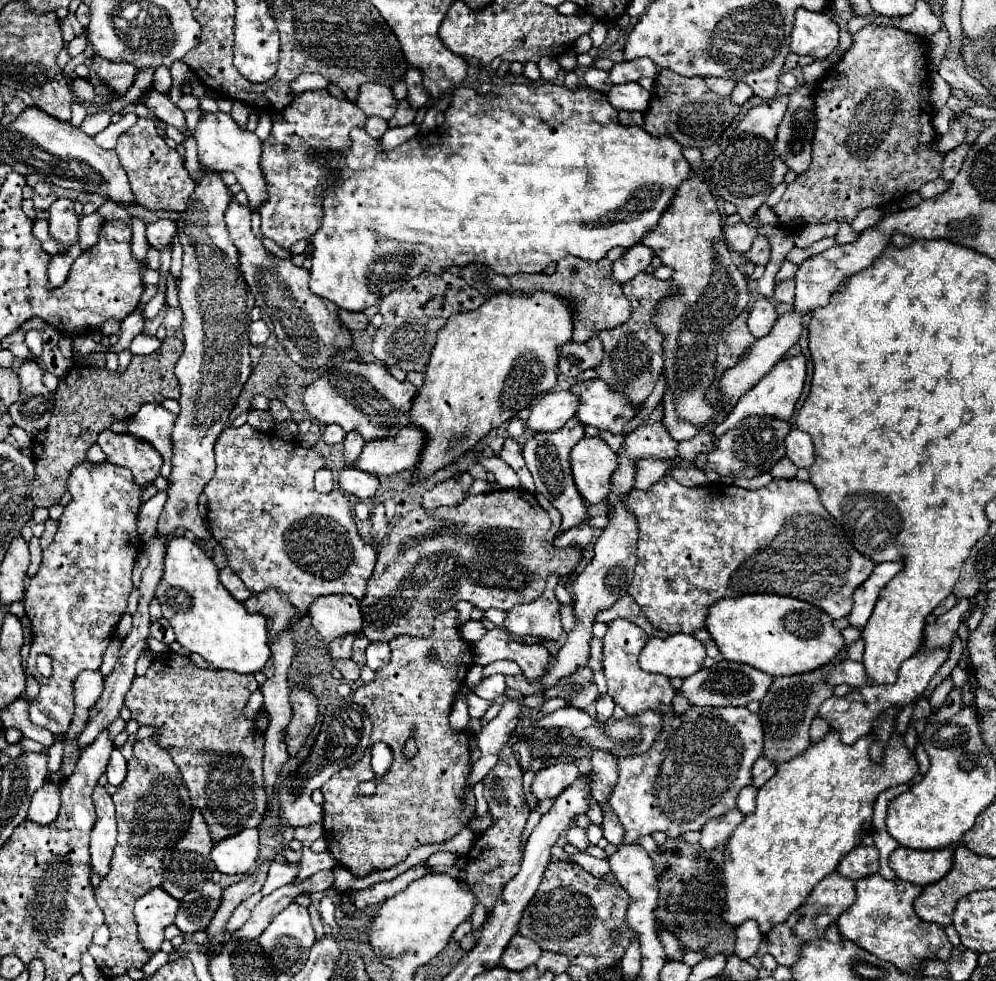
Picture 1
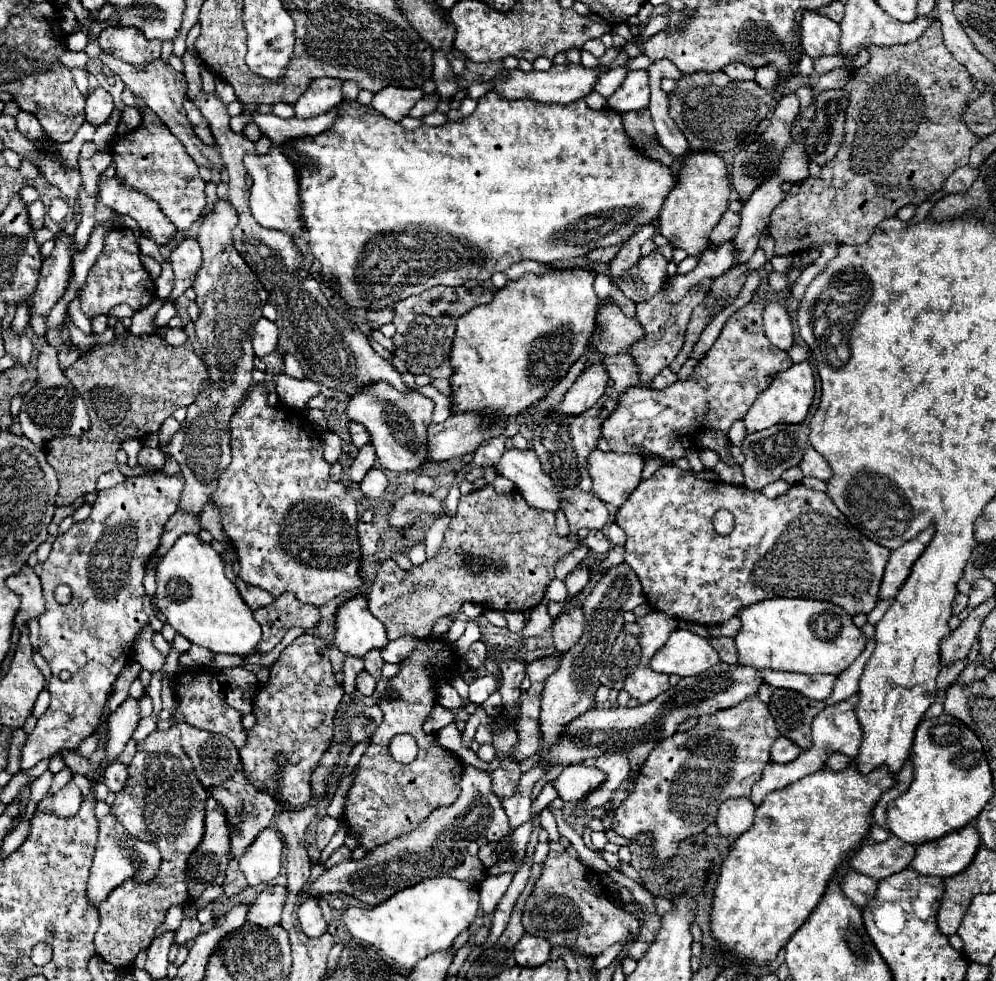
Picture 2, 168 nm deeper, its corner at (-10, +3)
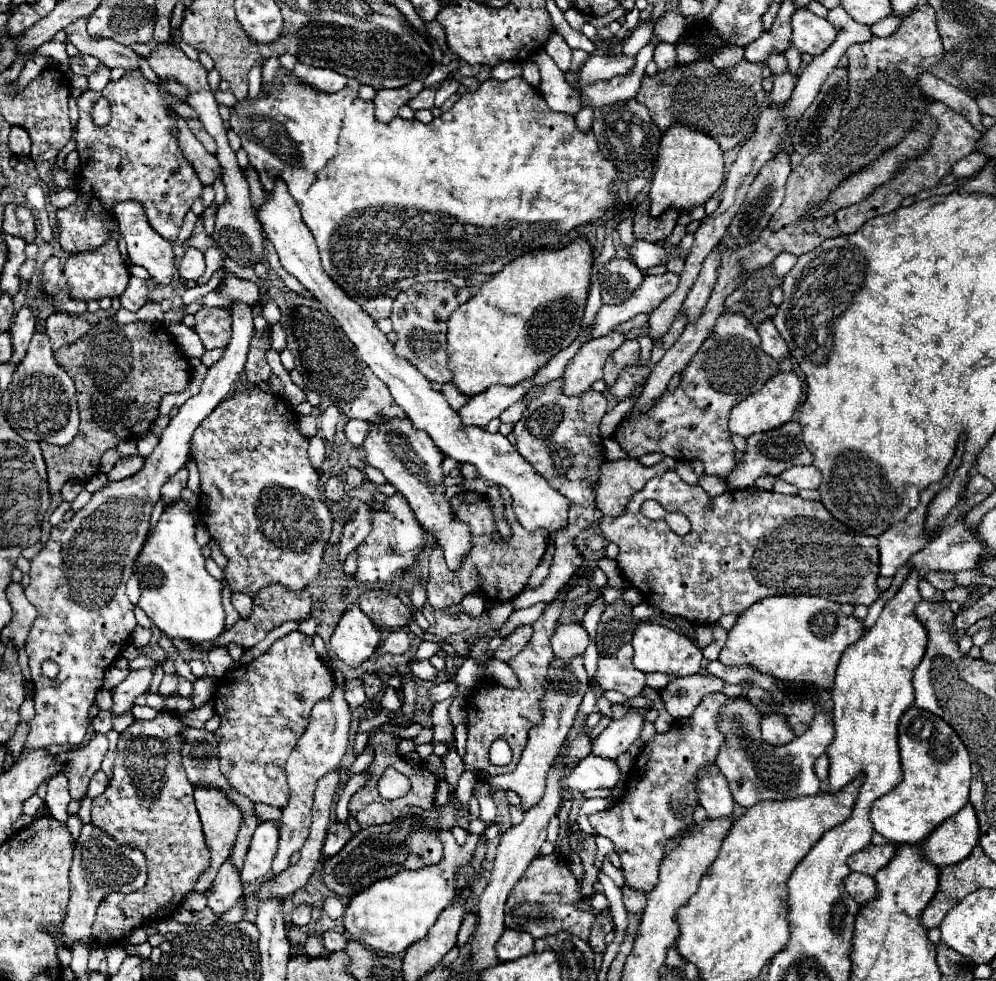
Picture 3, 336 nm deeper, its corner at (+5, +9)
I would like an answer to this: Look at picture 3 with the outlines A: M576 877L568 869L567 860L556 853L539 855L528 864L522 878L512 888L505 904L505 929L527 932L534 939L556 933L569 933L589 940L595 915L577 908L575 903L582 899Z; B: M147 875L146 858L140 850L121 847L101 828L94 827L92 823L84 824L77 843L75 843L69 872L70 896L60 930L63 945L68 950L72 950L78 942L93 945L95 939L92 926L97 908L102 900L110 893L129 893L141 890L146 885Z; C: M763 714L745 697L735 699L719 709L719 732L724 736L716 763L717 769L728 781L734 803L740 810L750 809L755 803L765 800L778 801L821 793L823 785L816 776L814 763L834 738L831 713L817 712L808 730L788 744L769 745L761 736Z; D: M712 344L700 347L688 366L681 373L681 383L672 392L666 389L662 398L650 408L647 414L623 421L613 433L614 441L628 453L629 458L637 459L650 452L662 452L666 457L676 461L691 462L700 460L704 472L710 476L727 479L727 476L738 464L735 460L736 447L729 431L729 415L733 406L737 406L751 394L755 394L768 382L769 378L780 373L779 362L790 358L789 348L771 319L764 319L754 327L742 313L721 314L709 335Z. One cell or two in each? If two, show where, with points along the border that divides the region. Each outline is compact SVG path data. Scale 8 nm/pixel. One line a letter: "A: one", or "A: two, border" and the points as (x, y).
A: one
B: one
C: one
D: two, border (757, 327), (756, 331), (760, 338), (760, 346), (778, 363)

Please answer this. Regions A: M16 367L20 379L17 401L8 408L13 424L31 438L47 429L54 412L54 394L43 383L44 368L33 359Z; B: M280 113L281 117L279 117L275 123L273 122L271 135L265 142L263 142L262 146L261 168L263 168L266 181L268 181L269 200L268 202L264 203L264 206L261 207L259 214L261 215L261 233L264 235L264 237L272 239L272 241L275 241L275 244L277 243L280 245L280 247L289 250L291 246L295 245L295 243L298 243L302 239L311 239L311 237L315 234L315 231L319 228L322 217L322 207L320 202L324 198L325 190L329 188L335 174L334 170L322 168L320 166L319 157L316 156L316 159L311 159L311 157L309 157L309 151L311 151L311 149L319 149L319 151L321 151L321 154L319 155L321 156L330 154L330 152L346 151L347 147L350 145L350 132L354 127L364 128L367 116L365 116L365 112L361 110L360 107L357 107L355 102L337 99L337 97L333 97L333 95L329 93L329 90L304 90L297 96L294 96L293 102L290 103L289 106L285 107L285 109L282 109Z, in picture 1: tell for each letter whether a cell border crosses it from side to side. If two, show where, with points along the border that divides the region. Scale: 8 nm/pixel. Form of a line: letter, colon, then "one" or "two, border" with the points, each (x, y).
A: one
B: one

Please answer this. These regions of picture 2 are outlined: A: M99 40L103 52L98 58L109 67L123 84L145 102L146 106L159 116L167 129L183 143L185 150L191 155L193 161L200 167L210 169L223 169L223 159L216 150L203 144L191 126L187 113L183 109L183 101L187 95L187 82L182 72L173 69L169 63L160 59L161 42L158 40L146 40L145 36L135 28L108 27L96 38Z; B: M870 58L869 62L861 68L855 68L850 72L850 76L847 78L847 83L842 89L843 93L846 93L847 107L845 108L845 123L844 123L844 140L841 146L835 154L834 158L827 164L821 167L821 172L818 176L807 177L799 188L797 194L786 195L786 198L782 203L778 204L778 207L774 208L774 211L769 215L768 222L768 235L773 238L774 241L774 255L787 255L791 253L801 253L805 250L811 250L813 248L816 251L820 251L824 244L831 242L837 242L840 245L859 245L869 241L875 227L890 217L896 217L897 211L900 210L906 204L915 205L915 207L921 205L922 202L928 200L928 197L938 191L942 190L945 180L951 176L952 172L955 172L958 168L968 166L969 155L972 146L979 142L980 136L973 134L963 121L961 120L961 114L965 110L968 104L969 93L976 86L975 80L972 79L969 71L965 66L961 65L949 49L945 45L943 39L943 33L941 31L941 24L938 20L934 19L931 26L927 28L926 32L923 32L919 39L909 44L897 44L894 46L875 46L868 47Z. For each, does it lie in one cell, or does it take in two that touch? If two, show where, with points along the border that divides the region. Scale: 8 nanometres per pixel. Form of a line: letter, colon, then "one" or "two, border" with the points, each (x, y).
A: two, border (103, 52), (125, 60), (137, 68), (144, 68), (152, 60), (159, 59)
B: one

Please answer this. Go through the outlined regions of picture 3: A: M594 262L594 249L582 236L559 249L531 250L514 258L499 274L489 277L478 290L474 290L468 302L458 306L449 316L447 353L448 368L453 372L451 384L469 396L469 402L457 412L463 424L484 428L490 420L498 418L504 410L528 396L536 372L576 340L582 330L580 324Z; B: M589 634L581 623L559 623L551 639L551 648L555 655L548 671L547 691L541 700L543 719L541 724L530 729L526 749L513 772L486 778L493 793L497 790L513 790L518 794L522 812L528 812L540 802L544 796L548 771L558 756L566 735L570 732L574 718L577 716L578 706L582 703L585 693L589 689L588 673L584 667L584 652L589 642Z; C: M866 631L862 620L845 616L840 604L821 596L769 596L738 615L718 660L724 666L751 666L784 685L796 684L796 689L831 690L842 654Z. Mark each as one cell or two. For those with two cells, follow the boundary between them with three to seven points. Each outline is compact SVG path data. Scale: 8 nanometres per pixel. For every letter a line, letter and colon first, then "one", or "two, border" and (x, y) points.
A: two, border (530, 381), (520, 381), (513, 385), (494, 384), (469, 397)
B: two, border (582, 655), (575, 655), (566, 663), (557, 656), (555, 657)
C: one

